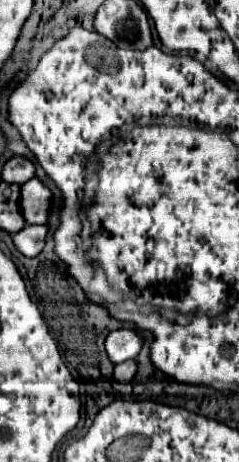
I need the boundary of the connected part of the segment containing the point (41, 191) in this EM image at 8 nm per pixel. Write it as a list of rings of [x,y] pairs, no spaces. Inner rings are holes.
[[[31,178],[21,186],[19,206],[27,224],[45,224],[49,202],[51,202],[51,192],[37,178]]]

